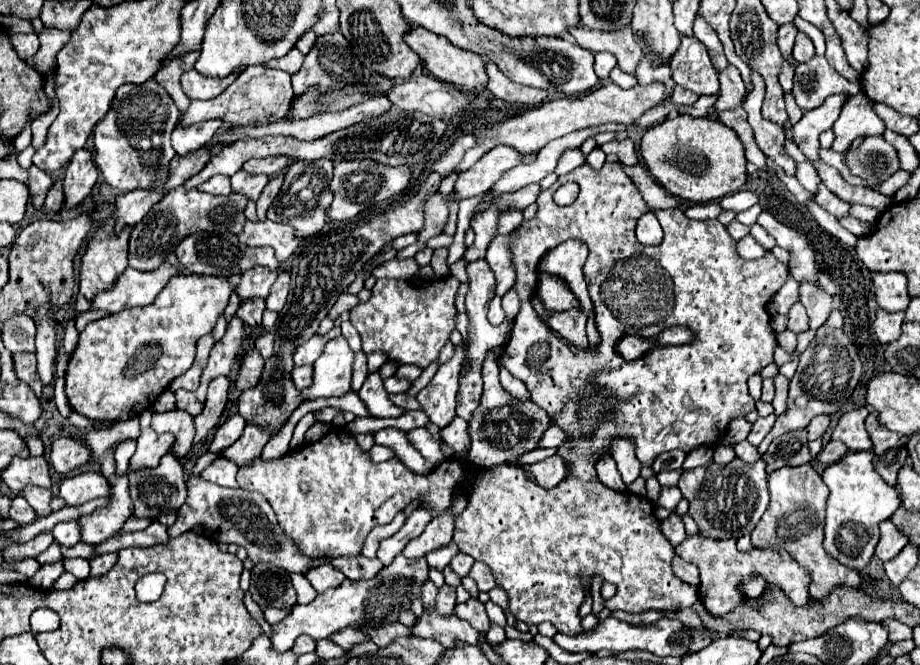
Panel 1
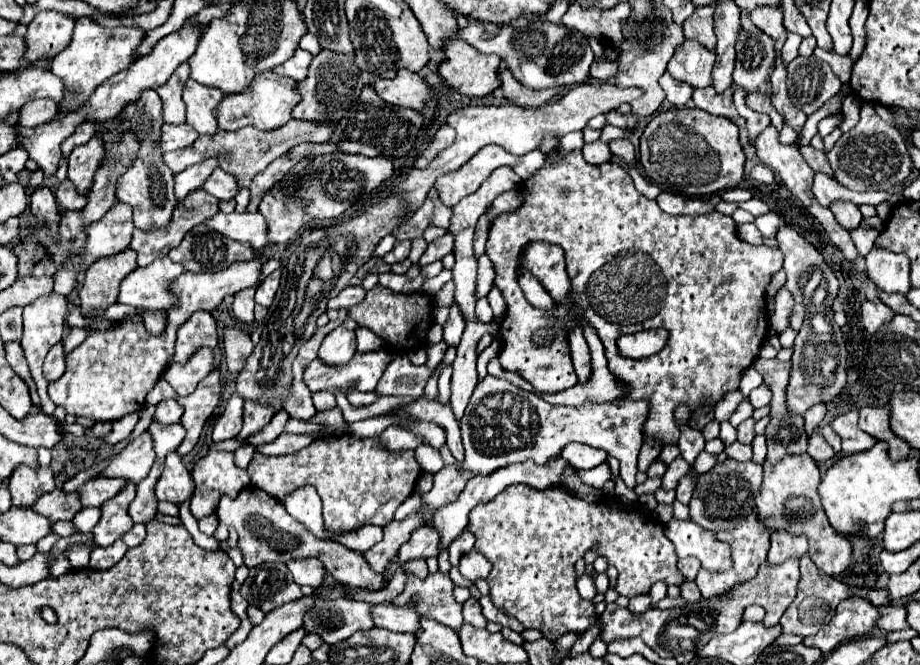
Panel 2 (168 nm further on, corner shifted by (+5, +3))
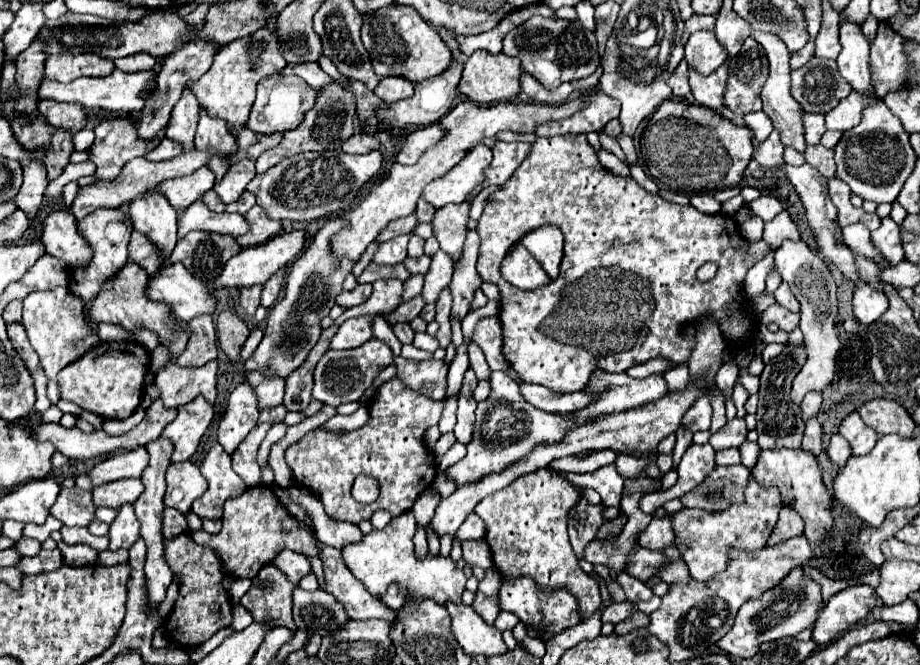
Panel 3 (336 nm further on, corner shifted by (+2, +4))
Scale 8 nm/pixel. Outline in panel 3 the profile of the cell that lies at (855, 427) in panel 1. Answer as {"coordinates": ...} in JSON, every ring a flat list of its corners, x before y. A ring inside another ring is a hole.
{"coordinates":[[858,412,848,414,842,420,838,432,848,440,850,448,852,448,852,454,868,454,876,446,876,442,878,442,876,432,862,422]]}

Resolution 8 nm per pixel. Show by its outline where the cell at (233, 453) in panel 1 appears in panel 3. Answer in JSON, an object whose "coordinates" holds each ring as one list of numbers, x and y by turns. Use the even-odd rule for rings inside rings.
{"coordinates":[[250,372,246,374,248,384,254,388,256,398,258,398,258,408,266,410,266,408,276,408,282,404,282,396,284,396,284,380,278,378,266,378,260,372]]}

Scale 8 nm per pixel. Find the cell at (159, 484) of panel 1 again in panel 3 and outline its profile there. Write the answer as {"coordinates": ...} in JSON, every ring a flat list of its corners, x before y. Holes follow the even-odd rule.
{"coordinates":[[172,462,166,470,166,484,168,490,164,494,164,504,180,512,188,512,192,502,208,488,204,476,192,462]]}

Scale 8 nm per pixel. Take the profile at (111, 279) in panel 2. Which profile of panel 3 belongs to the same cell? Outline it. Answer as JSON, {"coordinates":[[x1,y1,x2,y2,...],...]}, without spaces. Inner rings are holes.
{"coordinates":[[128,260,128,264,124,264,124,268,120,268,112,280,102,284,98,296,94,298,94,302,90,306,88,316,94,324,100,324,100,322,122,324,126,330,146,326,146,328,154,330,160,336,160,344,170,344,174,348,174,352,182,352,182,348,186,348,186,340,188,340,186,322,172,320,170,310,166,308,166,304,146,300,144,290,146,290,146,280,148,278,150,276,146,274,144,268,140,268,136,262]]}

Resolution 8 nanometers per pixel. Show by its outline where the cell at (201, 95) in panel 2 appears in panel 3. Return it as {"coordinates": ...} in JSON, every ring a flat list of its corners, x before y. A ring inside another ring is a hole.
{"coordinates":[[200,110,200,120,198,120,194,144,200,150,212,150,214,152,212,160,208,162,208,168,216,174,216,180,220,180,228,170,224,156,234,152,234,148,236,148,236,138,230,132,226,120,210,118,210,116,206,116,204,110]]}

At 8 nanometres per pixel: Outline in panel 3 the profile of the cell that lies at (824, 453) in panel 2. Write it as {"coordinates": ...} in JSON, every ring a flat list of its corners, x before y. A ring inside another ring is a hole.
{"coordinates":[[810,418,806,422,806,432,802,440,802,450,818,456,822,452,822,426,816,418]]}

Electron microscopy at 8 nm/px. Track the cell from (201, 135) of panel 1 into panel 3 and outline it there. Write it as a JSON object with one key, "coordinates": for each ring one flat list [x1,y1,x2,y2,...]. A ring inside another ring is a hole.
{"coordinates":[[162,138,160,144,146,154,146,158,148,160,168,160,168,158,174,158,182,152,184,152,184,146,180,142,174,142,170,138]]}

